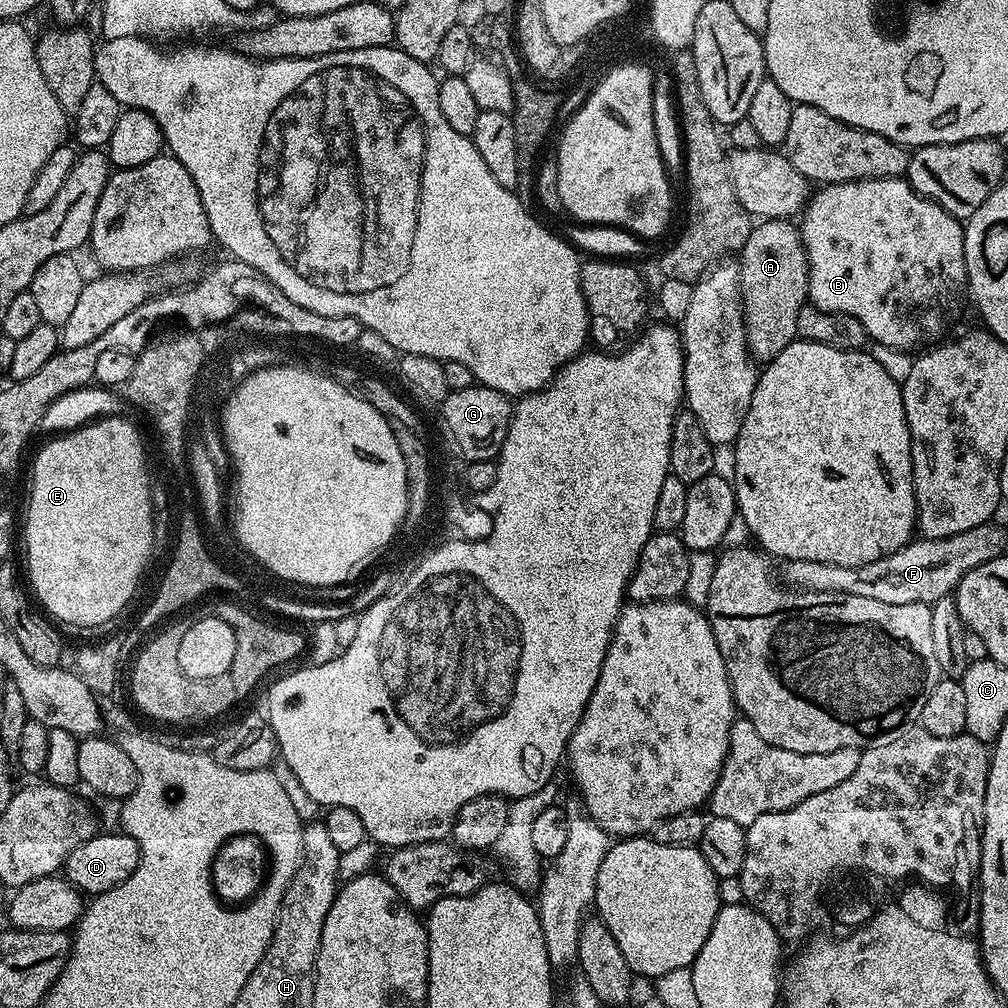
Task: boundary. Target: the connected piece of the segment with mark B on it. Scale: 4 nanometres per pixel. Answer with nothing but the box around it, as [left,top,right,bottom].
[798,176,968,352]

